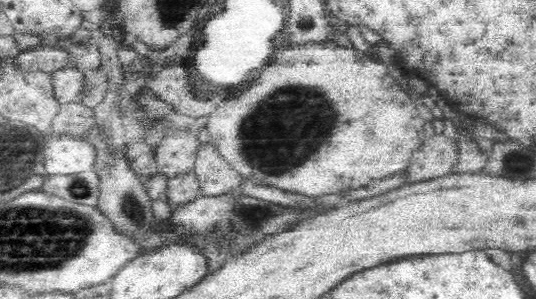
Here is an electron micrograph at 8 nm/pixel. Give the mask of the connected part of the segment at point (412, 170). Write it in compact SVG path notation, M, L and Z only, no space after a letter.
M435 134L422 142L406 171L409 184L453 173L458 162L458 142L445 134Z

